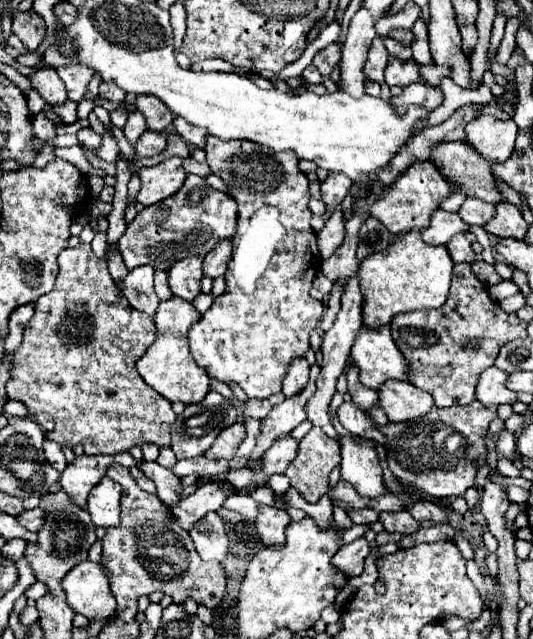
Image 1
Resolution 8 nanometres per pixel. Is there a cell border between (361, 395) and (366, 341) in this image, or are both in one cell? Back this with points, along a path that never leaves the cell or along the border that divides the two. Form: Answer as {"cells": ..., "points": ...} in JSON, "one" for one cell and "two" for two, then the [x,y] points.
{"cells":"two","points":[[351,364],[359,368],[359,379],[361,380],[361,383],[365,385],[365,387],[378,390]]}

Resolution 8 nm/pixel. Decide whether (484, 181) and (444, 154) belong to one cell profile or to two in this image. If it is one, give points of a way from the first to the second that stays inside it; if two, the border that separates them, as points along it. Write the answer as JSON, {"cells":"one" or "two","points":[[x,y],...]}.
{"cells":"one","points":[[480,183]]}

